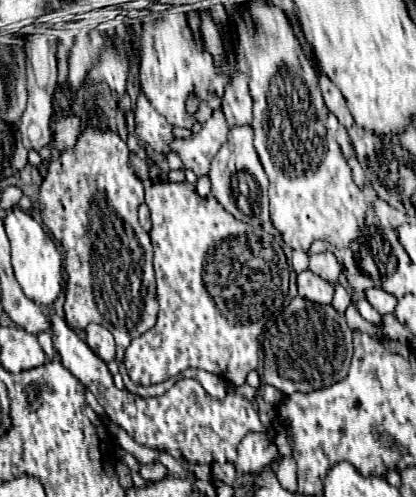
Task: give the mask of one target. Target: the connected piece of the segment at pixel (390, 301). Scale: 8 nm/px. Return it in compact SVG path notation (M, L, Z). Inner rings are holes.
M368 289L366 291L366 299L370 301L370 305L380 313L380 315L386 315L386 313L392 313L394 307L396 307L396 297L386 293L384 289Z

